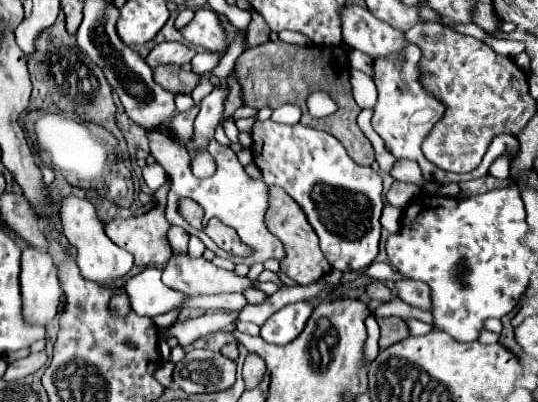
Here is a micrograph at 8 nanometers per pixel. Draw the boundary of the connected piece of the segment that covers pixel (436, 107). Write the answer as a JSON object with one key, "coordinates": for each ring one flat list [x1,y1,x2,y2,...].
{"coordinates":[[408,44,408,48,404,48,404,52,408,52,408,64,404,64,404,68,392,68,392,64,374,64,374,72,376,72,376,86,378,86,378,102,374,108,374,116,372,116,372,128,376,130,376,134,384,140,386,150,394,156,394,158,408,158,408,160,416,160,422,168,422,176,428,182,464,182,464,180,474,180,474,178,482,178,488,174,490,164,506,154,506,152,518,152,520,144,516,140,516,136,510,134,500,134,494,138,494,142,490,144,488,152,484,154,484,160,480,162,478,170,472,170,468,174,452,174,452,172,440,172,438,168,432,168,432,164,428,164,428,160,424,160,424,154,420,150,424,138,430,134,430,130,434,128,434,124,444,116,446,106,434,98,432,94,428,94,424,90,424,86,418,80,418,62,422,58,422,50,416,44]]}

